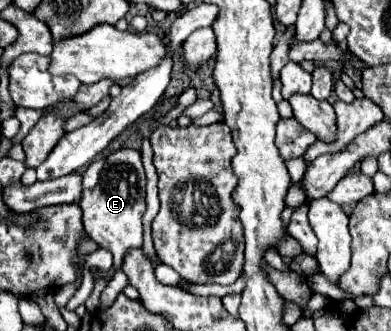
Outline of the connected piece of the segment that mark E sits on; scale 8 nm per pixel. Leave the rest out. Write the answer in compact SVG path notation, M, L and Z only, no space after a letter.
M120 148L106 156L100 180L92 190L82 192L82 224L86 234L100 246L114 254L114 270L120 270L122 256L130 248L142 248L142 214L146 210L146 174L140 152Z

